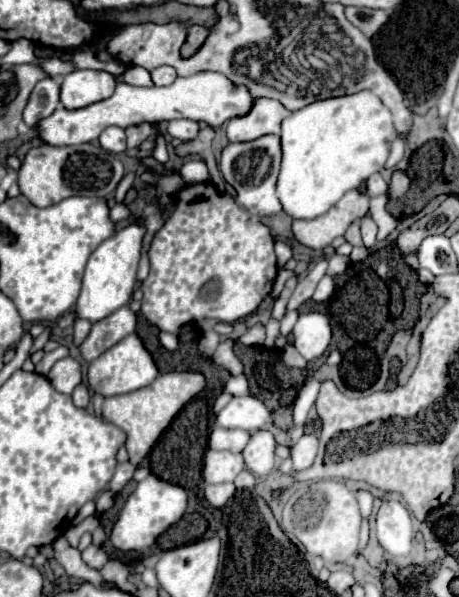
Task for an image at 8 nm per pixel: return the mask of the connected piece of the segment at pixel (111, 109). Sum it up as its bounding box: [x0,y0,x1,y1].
[39,71,255,145]

